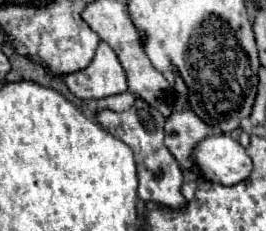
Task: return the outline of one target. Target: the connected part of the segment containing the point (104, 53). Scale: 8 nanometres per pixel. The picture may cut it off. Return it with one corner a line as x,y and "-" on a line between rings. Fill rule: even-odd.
100,41
92,63
72,77
66,77
66,85
80,99
102,99
128,89
124,69
112,47
104,41

